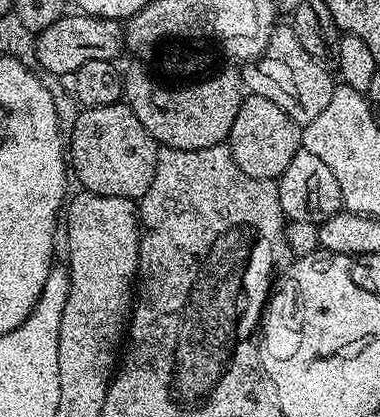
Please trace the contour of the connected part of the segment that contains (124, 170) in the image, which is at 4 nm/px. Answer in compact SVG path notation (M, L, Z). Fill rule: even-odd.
M122 102L91 106L81 113L74 127L68 130L68 162L73 177L74 174L78 177L78 186L100 196L141 200L156 172L159 143L146 131L144 124L136 120L129 106Z

